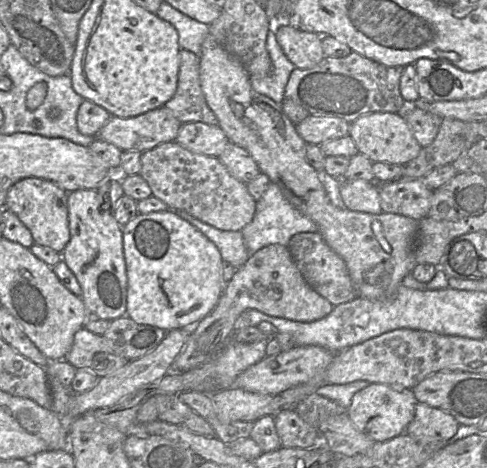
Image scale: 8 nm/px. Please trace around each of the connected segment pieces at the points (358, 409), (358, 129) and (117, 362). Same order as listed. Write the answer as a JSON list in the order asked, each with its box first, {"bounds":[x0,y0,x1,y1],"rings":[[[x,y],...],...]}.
[{"bounds":[346,384,416,442],"rings":[[[369,384],[353,395],[346,413],[360,433],[374,442],[385,442],[405,432],[414,418],[416,403],[412,389]]]},{"bounds":[349,112,422,166],"rings":[[[373,112],[361,116],[350,124],[349,136],[359,153],[367,156],[373,163],[383,162],[405,166],[415,159],[422,149],[403,113]]]},{"bounds":[64,328,129,378],"rings":[[[85,328],[76,332],[73,345],[64,360],[77,370],[91,371],[99,378],[118,371],[129,362],[115,353],[111,343],[103,335]]]}]

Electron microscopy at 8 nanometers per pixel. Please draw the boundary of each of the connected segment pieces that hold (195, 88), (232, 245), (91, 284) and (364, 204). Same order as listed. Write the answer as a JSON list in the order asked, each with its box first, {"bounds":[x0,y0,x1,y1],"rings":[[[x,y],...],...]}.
[{"bounds":[164,50,218,125],"rings":[[[180,50],[178,85],[174,96],[164,105],[181,124],[205,123],[218,125],[218,119],[208,106],[200,83],[200,57]]]},{"bounds":[175,211,250,268],"rings":[[[175,211],[183,220],[197,228],[218,248],[223,261],[228,262],[234,268],[241,268],[250,258],[241,231],[222,231],[214,228],[184,211]]]},{"bounds":[62,189,127,320],"rings":[[[80,189],[68,193],[68,220],[70,240],[62,252],[62,260],[73,272],[82,289],[81,299],[90,315],[101,319],[115,320],[126,316],[127,311],[127,272],[123,250],[123,226],[114,218],[112,211],[105,211],[100,205],[96,190]]]},{"bounds":[340,180,382,213],"rings":[[[340,180],[340,195],[344,207],[351,211],[382,213],[378,184],[366,180]]]}]

